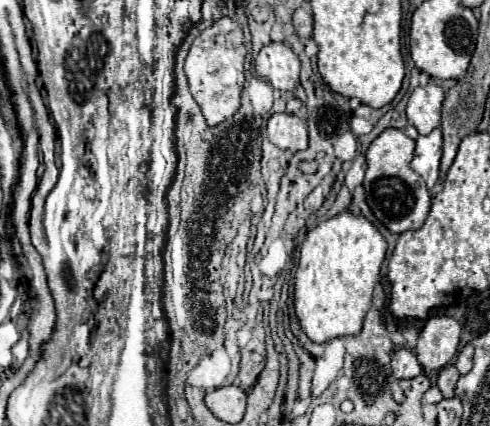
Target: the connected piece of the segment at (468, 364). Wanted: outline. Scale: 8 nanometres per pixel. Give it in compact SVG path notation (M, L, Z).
M471 343L461 349L455 367L457 367L459 375L467 375L467 373L471 371L471 367L473 367L473 345L471 345Z

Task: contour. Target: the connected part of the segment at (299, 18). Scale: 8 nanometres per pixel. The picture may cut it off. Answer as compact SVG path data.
M299 7L293 13L293 25L295 25L299 37L303 37L303 39L311 37L311 31L313 31L313 15L309 11L303 11L303 7Z

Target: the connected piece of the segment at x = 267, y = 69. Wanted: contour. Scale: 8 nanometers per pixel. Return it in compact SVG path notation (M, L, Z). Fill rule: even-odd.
M269 43L269 45L265 45L259 51L257 59L255 59L257 73L263 75L263 77L267 77L269 83L275 89L279 89L279 91L293 91L299 85L299 67L301 67L299 57L287 45L283 45L283 43Z

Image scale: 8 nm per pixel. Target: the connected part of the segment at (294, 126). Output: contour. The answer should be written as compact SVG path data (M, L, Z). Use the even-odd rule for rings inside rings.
M275 113L267 123L267 135L273 145L283 151L303 151L309 145L307 121L289 113Z

